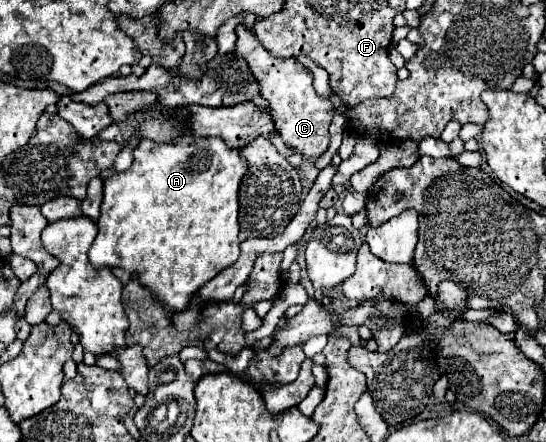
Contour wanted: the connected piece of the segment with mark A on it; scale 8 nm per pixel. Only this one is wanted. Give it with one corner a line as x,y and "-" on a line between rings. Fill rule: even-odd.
187,136
187,140
179,140
179,144
141,140
135,148
135,162
131,168
105,180
101,216
97,220
99,234
89,248
93,268
121,268
137,276
163,308
175,312
187,310
191,296
221,270
235,264
239,256
237,194
245,170
247,162
239,156
239,150
227,148
219,138

